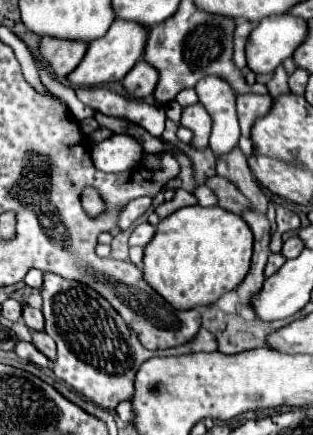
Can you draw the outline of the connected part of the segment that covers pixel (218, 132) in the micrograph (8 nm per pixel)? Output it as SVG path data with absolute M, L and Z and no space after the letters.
M206 76L196 84L200 102L212 116L210 148L216 156L230 152L240 138L240 126L236 116L236 92L220 76Z

